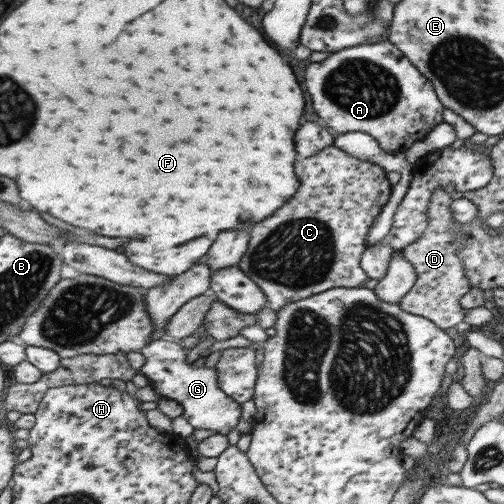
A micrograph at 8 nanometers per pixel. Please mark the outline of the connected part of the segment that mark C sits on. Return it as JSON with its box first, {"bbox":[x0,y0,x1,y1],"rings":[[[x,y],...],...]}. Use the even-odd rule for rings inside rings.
{"bbox":[238,145,391,313],"rings":[[[333,145],[322,148],[311,158],[299,160],[295,170],[299,170],[298,193],[267,222],[259,222],[259,226],[255,226],[251,246],[238,265],[262,288],[269,300],[269,308],[276,313],[281,312],[287,304],[305,300],[325,290],[355,288],[368,280],[359,267],[360,256],[367,247],[367,231],[388,201],[391,187],[386,172],[380,166],[348,155]]]}

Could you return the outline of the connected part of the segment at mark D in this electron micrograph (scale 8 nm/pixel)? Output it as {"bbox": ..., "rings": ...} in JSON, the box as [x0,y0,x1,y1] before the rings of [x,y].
{"bbox":[399,187,472,331],"rings":[[[443,187],[434,188],[426,204],[427,226],[411,244],[401,250],[402,255],[415,270],[415,283],[399,300],[399,308],[403,312],[427,318],[435,327],[443,331],[455,327],[462,321],[464,316],[459,306],[459,299],[465,296],[471,287],[469,281],[465,279],[465,268],[461,265],[456,252],[463,243],[472,241],[472,237],[467,234],[458,234],[458,236],[452,234],[458,223],[453,220],[449,208],[451,201]]]}

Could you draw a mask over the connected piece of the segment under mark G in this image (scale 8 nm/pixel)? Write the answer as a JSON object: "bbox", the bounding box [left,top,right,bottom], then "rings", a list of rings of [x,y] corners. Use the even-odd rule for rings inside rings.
{"bbox":[139,338,241,435],"rings":[[[168,338],[153,340],[151,345],[139,350],[139,353],[146,358],[146,363],[139,368],[139,371],[161,397],[177,400],[185,408],[183,417],[195,429],[212,430],[223,435],[229,434],[239,424],[241,404],[221,390],[215,366],[193,367],[191,363],[187,363],[187,351],[179,341]]]}

